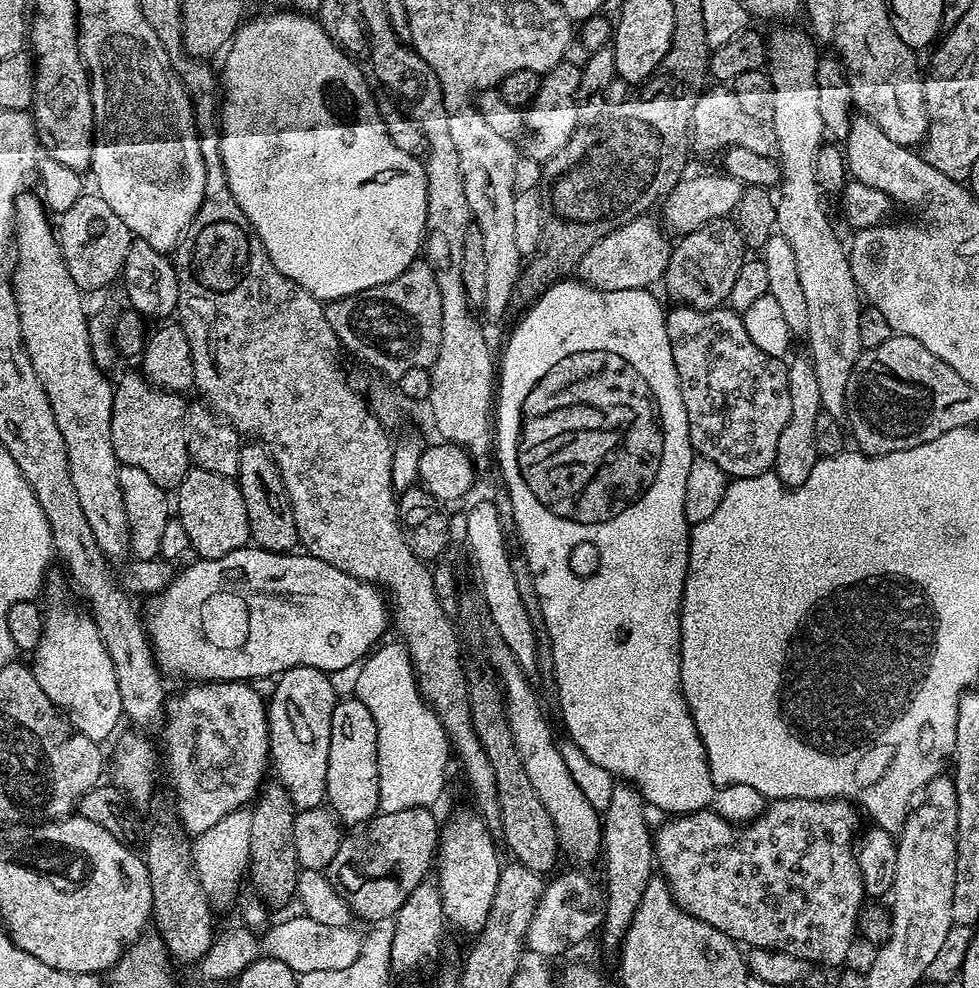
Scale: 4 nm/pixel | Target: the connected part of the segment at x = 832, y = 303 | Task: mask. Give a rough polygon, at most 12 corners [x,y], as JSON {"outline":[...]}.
{"outline":[[766,40],[790,242],[820,407],[840,418],[862,297],[816,180],[818,44]]}

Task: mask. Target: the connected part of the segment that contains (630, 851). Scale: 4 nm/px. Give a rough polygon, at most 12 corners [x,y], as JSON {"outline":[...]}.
{"outline":[[635,783],[602,812],[604,940],[623,944],[654,878],[654,832]]}

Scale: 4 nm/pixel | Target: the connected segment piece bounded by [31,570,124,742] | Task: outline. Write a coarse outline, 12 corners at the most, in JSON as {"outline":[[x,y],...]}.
{"outline":[[46,577],[31,670],[77,732],[104,742],[124,716],[91,615]]}

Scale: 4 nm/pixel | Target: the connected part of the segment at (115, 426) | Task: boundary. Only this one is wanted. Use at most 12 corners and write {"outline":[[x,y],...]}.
{"outline":[[143,371],[114,384],[123,466],[175,490],[190,471],[188,404]]}

